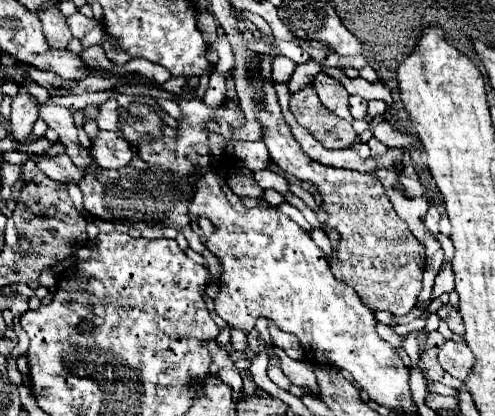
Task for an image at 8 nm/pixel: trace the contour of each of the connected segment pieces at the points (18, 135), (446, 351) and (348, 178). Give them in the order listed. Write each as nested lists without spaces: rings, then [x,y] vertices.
[[[20,85],[16,99],[12,101],[12,117],[10,117],[10,135],[14,141],[22,143],[30,137],[32,125],[38,119],[36,101],[30,97],[28,89]]]
[[[446,341],[438,353],[440,365],[456,379],[466,381],[476,359],[472,351],[468,349],[466,343],[456,343],[456,341]]]
[[[262,55],[250,57],[246,61],[248,77],[258,77],[262,81],[262,95],[256,99],[258,111],[256,119],[260,121],[264,143],[268,147],[270,159],[288,175],[296,179],[308,179],[318,185],[322,191],[324,205],[320,207],[328,215],[330,227],[340,233],[338,257],[332,257],[330,269],[334,277],[346,285],[350,285],[360,301],[372,311],[388,311],[394,316],[404,316],[410,313],[418,301],[418,293],[422,289],[422,273],[420,253],[424,253],[424,245],[410,233],[406,223],[396,215],[392,203],[386,195],[384,185],[372,173],[360,173],[350,169],[336,169],[320,165],[308,159],[300,147],[296,145],[290,129],[282,121],[282,111],[278,105],[278,95],[272,83],[262,77]]]

